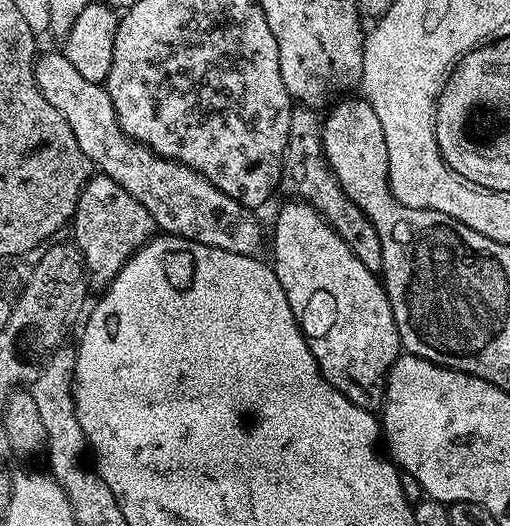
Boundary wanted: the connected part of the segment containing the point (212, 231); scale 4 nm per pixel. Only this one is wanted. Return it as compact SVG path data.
M42 53L34 62L33 71L35 84L39 84L39 92L43 92L43 100L47 100L47 104L51 104L51 108L55 108L67 124L71 124L71 132L75 132L75 140L79 148L83 148L83 156L87 156L100 173L115 180L119 188L127 188L127 192L131 192L131 196L135 196L135 200L151 212L158 231L236 254L258 253L261 226L253 215L256 213L250 207L231 200L227 192L219 192L219 188L215 188L215 184L199 172L181 162L154 154L142 142L128 138L104 85L86 80L71 65L71 60L67 60L65 53Z

